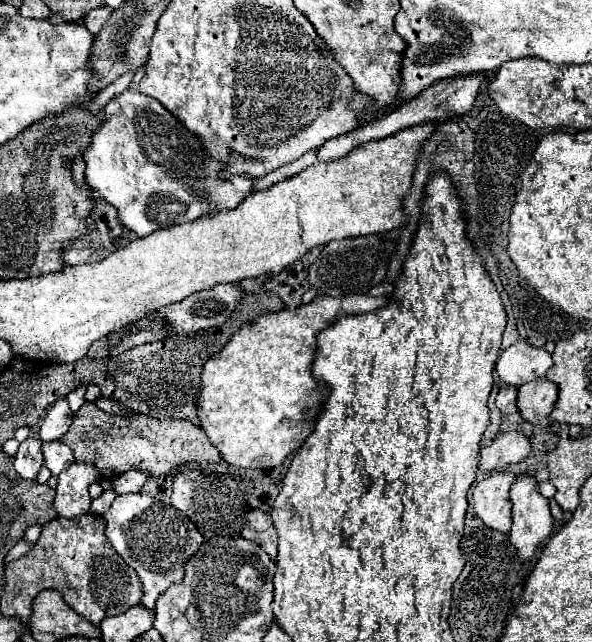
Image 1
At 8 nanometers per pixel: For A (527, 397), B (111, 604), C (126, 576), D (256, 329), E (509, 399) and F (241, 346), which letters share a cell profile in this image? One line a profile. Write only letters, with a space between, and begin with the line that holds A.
A
B C
D F
E

